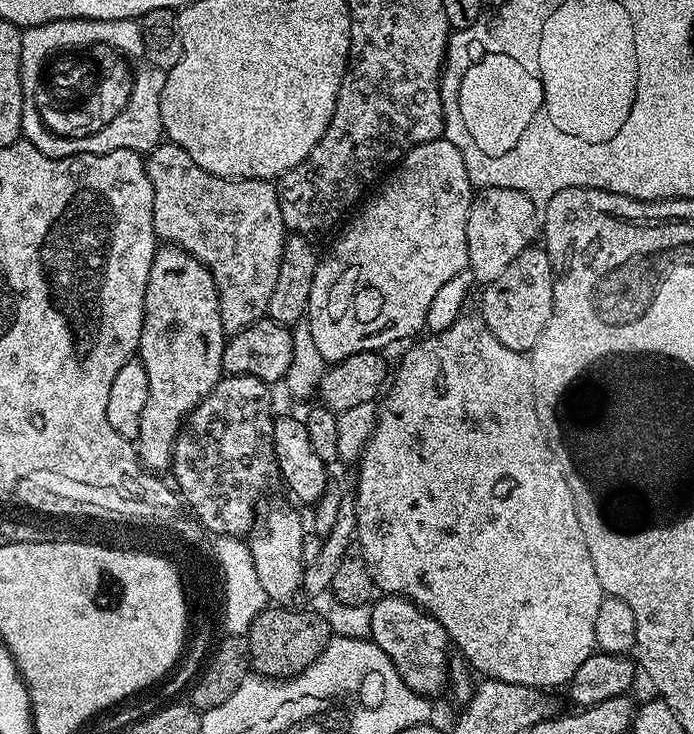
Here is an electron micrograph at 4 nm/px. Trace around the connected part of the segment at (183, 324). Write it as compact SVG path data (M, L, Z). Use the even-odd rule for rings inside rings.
M175 246L157 247L156 257L150 266L150 278L146 282L146 302L144 303L144 325L140 335L140 346L138 349L138 359L142 367L146 370L146 382L150 382L150 390L146 394L146 406L142 410L142 426L140 434L136 437L134 443L139 449L143 449L144 460L151 464L159 474L164 474L172 467L172 452L176 449L176 440L179 438L186 421L192 415L193 410L214 390L214 386L222 379L224 367L222 366L222 354L226 343L226 333L222 326L222 314L220 313L220 303L218 302L218 290L214 286L214 278L210 270L198 258L194 258L190 253L183 252L181 248Z

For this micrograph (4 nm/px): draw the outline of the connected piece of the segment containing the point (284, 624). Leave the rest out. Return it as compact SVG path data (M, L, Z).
M268 606L254 618L247 632L251 671L274 680L294 678L323 654L333 635L334 629L316 612L291 612L288 606Z

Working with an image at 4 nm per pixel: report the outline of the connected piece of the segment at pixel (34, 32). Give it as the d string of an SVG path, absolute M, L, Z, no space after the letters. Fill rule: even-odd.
M71 16L23 29L20 33L20 41L22 42L20 77L24 91L20 130L23 139L29 140L35 148L42 150L42 154L46 154L52 160L61 160L67 156L80 156L84 152L106 154L110 150L134 150L141 154L147 154L161 143L164 130L162 110L160 109L162 106L162 86L166 86L166 78L168 77L165 69L151 66L144 66L141 72L139 69L132 77L130 102L126 102L126 110L122 110L122 114L118 114L118 118L110 118L110 122L103 124L97 132L61 134L59 131L49 128L42 115L41 105L38 103L38 92L36 96L36 83L42 80L46 61L55 57L59 53L56 52L59 48L64 48L63 50L88 50L97 44L105 44L117 50L126 50L129 57L143 57L144 47L142 46L142 30L139 19L95 20L94 18ZM44 59L46 59L45 64ZM40 71L42 71L41 76Z

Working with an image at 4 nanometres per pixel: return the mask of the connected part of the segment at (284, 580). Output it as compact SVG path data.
M272 508L265 516L263 513L259 528L250 540L254 570L258 572L258 579L262 582L269 601L288 602L296 591L298 593L301 591L304 583L306 565L302 558L302 546L306 529L304 529L303 522L300 521L299 514L292 508Z

